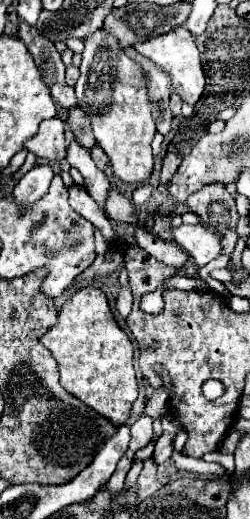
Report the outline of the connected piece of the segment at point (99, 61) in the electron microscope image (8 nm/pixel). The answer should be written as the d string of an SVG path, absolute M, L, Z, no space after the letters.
M96 30L90 36L84 38L84 52L82 52L82 64L80 64L80 78L76 82L76 98L78 106L90 116L92 130L98 140L98 146L108 154L110 166L114 168L114 174L126 182L126 184L142 184L148 182L154 166L154 155L150 142L154 138L156 126L152 120L150 110L150 96L148 96L148 82L144 76L144 70L138 62L130 60L120 46L116 46L116 38L104 30Z

